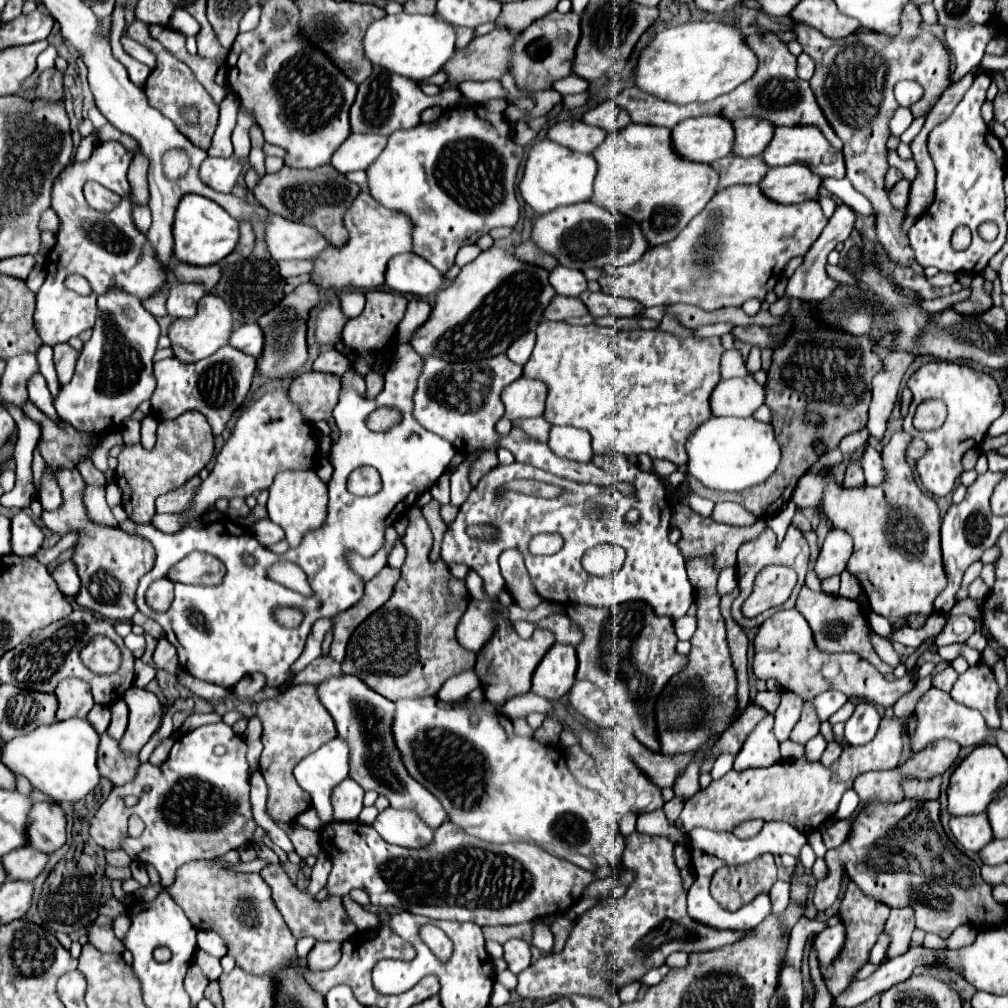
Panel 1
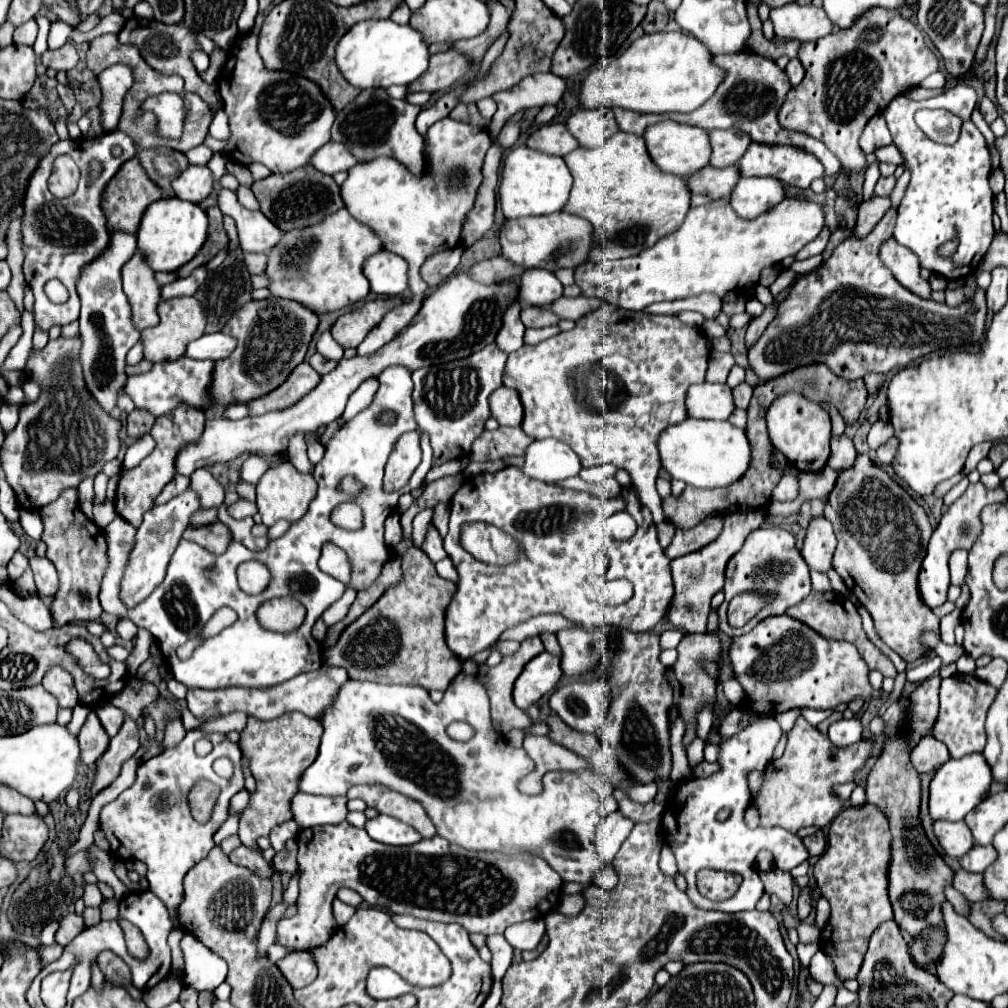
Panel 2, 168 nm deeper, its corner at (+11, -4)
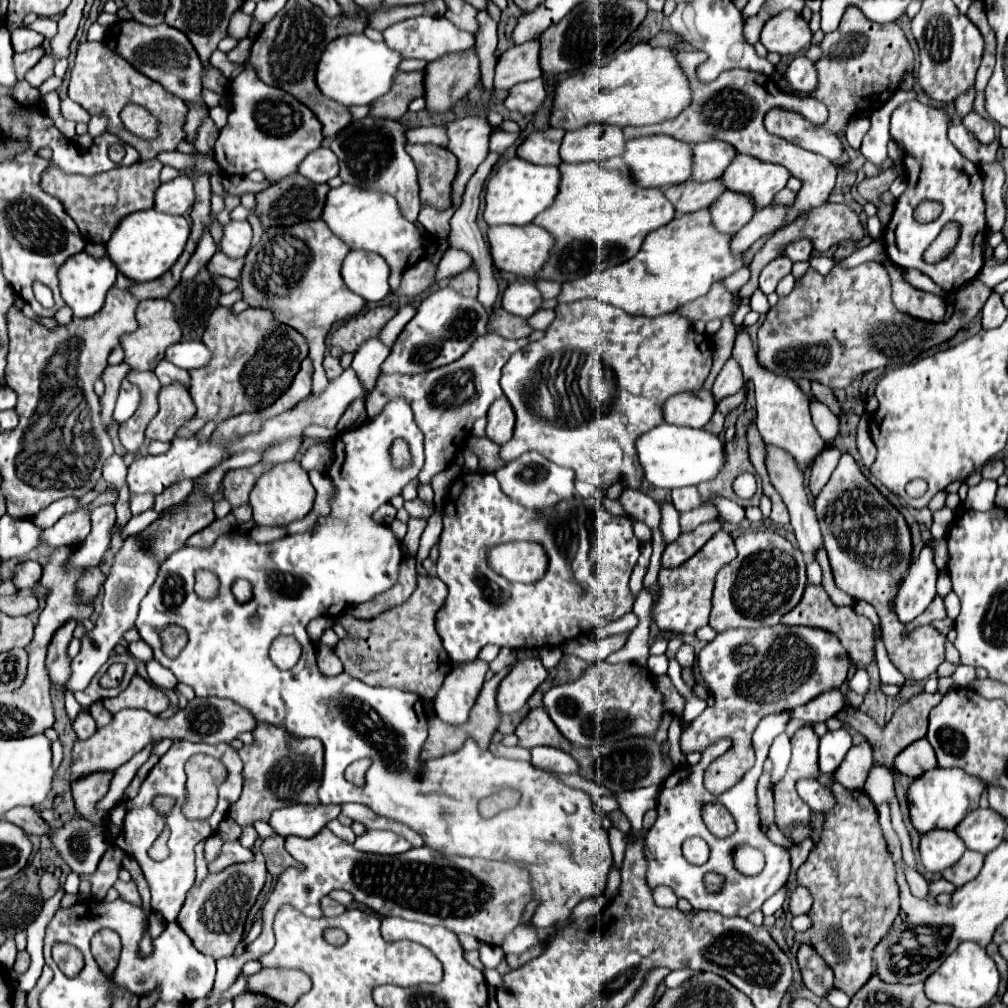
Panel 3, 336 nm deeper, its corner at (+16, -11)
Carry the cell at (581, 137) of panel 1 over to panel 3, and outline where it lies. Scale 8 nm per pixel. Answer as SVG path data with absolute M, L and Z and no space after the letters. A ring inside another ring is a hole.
M548 128L540 132L532 132L520 146L518 156L532 164L550 164L558 166L560 160L560 142L562 142L564 130L562 128Z

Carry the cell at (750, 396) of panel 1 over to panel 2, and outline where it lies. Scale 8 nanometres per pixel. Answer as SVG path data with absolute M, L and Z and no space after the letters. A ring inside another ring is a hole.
M725 383L691 385L685 397L687 415L695 419L727 419L733 413L733 395Z

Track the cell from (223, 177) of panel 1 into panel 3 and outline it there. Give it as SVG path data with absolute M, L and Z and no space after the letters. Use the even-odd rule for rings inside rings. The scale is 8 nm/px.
M182 174L170 182L164 182L156 190L154 208L166 214L186 214L192 208L194 198L194 182Z

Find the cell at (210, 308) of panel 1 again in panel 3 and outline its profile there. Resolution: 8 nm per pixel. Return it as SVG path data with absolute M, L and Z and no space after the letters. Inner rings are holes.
M142 300L136 310L138 330L124 334L122 348L124 348L124 362L132 370L154 370L154 366L164 358L168 346L182 342L182 328L176 322L174 304L168 300Z

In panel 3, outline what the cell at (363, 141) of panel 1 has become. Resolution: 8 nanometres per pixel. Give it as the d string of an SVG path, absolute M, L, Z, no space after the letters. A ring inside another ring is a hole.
M322 146L314 152L310 152L302 162L298 172L308 178L310 182L322 184L328 182L330 178L338 176L338 158L332 154L332 150L328 146Z

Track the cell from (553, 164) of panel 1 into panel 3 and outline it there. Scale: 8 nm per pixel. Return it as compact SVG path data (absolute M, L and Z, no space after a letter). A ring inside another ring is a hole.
M522 158L504 162L486 186L484 220L494 224L530 224L540 212L552 206L560 188L560 172L556 166L536 166Z

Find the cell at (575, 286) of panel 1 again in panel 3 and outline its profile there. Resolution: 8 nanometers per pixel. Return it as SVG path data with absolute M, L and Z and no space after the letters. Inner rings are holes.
M524 278L514 280L502 296L502 308L506 312L522 316L522 318L530 318L536 310L540 310L542 302L544 302L544 298L542 298L540 290L536 288L536 284L532 280L524 280Z

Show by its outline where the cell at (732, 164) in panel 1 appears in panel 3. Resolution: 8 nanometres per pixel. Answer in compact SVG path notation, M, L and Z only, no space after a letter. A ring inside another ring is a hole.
M722 178L720 180L710 180L710 182L696 182L696 180L686 180L682 184L670 186L664 190L666 198L672 202L678 214L688 214L696 212L700 208L708 208L720 194L726 190Z

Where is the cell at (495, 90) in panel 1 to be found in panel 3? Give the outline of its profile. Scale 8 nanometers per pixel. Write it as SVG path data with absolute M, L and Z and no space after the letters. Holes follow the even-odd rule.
M528 80L520 82L510 88L508 98L504 100L504 106L510 112L520 112L520 114L534 114L542 102L546 100L546 90L544 90L544 80Z

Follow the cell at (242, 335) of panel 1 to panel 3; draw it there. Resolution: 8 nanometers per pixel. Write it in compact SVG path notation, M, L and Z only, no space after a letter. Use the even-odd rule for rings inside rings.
M178 342L176 346L172 344L166 350L164 356L168 362L172 362L174 366L180 366L184 370L194 370L194 368L202 368L210 362L212 352L208 348L204 348L204 342Z

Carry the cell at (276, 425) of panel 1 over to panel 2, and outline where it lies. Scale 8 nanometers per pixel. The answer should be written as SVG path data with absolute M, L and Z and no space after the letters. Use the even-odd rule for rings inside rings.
M187 489L185 493L177 495L169 503L157 505L145 513L143 523L137 527L135 545L129 553L129 559L127 559L127 565L123 571L123 579L121 579L121 589L119 589L119 599L123 601L123 605L127 609L133 609L143 599L147 599L151 595L151 591L163 581L169 559L171 559L173 551L177 549L181 533L185 531L185 527L189 523L189 515L193 515L197 509L199 509L199 499L191 489Z

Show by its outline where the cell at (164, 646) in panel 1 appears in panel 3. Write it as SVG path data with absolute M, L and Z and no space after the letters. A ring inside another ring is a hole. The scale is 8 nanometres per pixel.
M134 674L132 682L120 696L104 700L104 708L110 710L112 714L124 708L144 708L150 714L160 714L168 708L168 698L162 690L148 684L140 674Z

